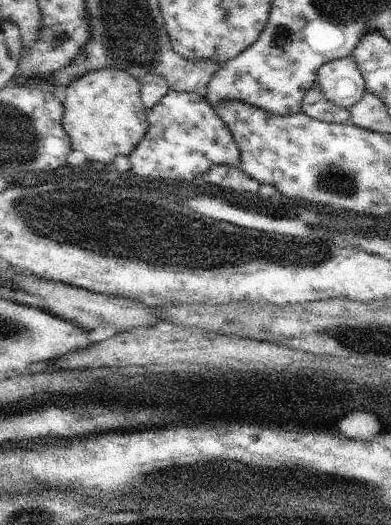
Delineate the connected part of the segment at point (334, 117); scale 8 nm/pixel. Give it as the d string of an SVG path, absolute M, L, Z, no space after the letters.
M316 84L304 95L301 112L330 124L343 124L350 121L349 111L325 99Z

